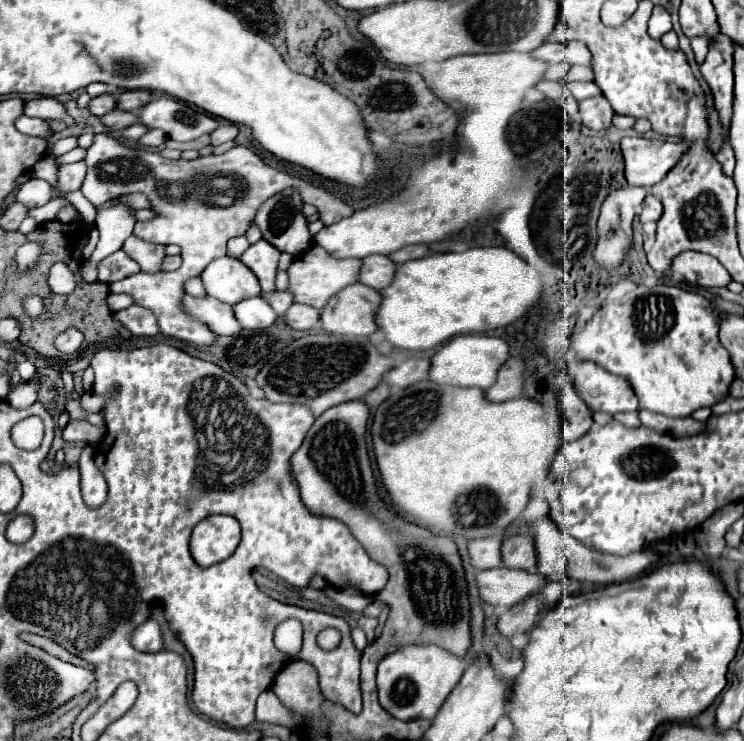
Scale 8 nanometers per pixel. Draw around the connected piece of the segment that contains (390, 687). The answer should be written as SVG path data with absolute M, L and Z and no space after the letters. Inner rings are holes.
M406 645L396 653L384 657L378 665L378 699L380 705L400 721L418 717L434 719L450 691L458 685L466 665L462 659L436 645Z

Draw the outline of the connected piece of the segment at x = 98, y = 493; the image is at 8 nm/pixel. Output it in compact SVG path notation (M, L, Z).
M86 445L82 455L80 455L80 485L82 485L82 497L86 501L88 507L98 507L102 505L102 501L106 501L106 493L108 493L108 487L106 487L106 481L100 473L100 469L94 465L94 459L92 459L92 445Z

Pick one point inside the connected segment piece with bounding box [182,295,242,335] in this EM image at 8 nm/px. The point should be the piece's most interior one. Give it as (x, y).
(219, 316)

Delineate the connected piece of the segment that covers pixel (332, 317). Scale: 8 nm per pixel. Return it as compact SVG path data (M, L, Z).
M362 283L344 287L322 309L322 327L326 333L368 337L378 331L376 311L382 303L382 295Z

